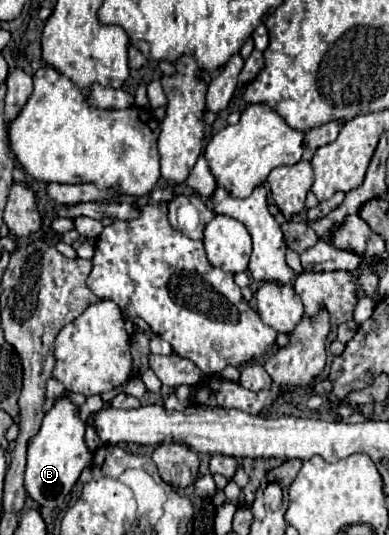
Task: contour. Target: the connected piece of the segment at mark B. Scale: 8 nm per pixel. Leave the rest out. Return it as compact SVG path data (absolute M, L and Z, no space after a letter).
M59 396L53 408L45 414L41 430L31 438L27 450L27 470L25 470L25 488L27 494L39 504L57 508L63 504L65 496L71 492L81 470L91 464L93 452L85 444L87 424L79 418L79 406L73 404L67 396Z

